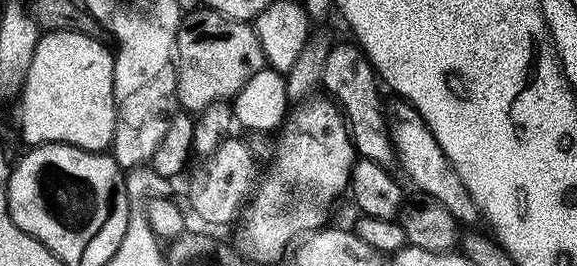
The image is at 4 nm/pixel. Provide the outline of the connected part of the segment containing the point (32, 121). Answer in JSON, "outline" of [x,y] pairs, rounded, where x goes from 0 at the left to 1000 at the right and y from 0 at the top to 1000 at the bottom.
{"outline":[[[99,113],[95,120],[76,120],[73,135],[69,135],[64,177],[57,192],[57,237],[50,237],[50,267],[47,271],[47,289],[40,301],[36,338],[36,368],[40,365],[40,429],[35,432],[33,455],[40,466],[40,500],[36,485],[38,526],[42,515],[42,523],[49,530],[45,538],[49,549],[88,545],[94,530],[104,530],[114,545],[132,545],[142,560],[153,560],[163,575],[177,575],[194,556],[194,530],[203,474],[196,365],[199,218],[194,188],[191,180],[185,188],[179,165],[180,158],[177,150],[156,143],[153,132],[137,128],[133,117]]]}

